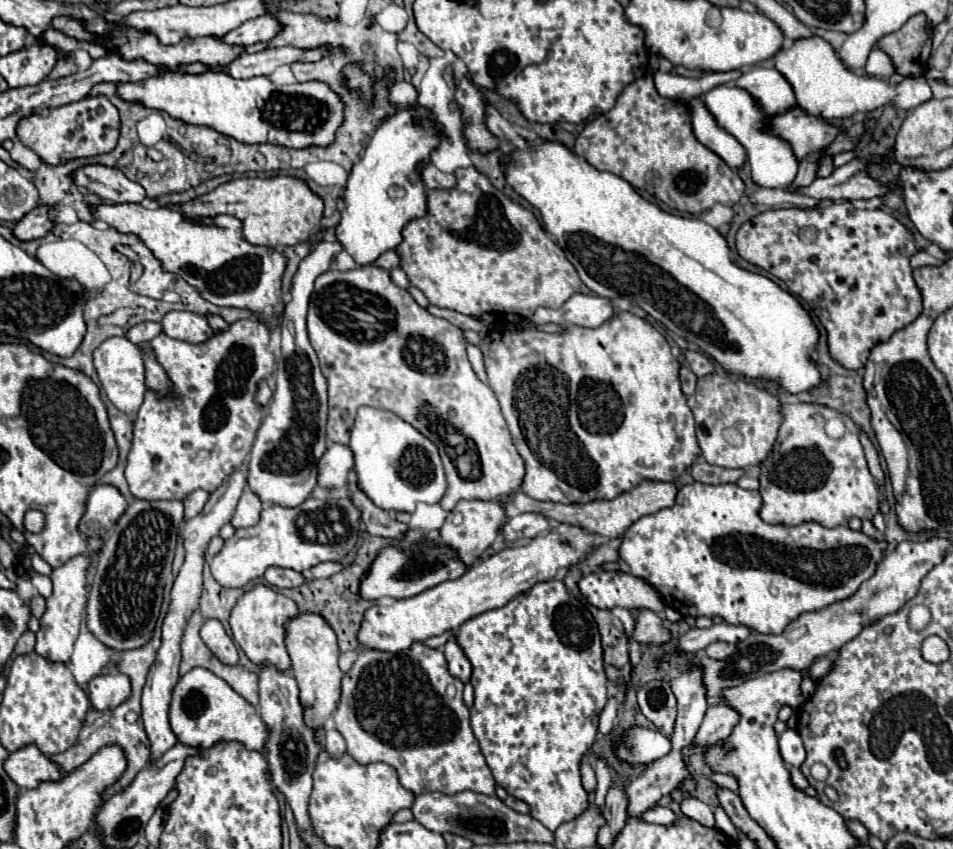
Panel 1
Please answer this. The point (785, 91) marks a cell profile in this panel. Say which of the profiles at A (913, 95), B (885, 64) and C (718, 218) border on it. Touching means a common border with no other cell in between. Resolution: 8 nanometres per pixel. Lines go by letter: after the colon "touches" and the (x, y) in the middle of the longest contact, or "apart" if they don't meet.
A: touches (787, 81)
B: apart
C: apart

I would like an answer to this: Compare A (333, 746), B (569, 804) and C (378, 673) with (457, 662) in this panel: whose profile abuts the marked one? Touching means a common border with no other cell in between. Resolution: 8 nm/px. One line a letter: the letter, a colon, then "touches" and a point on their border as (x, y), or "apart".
A: apart
B: touches (466, 657)
C: touches (449, 670)

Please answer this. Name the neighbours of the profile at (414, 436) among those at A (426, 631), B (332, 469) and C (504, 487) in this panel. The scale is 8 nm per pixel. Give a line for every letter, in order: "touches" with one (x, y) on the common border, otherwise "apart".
A: apart
B: touches (352, 454)
C: touches (413, 427)

